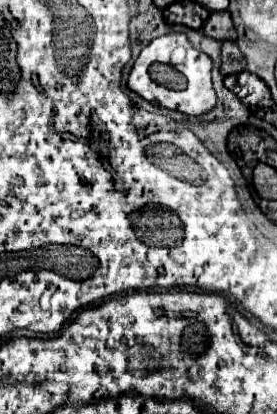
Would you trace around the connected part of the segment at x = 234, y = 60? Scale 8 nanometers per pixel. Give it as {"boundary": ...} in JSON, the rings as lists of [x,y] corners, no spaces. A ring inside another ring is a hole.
{"boundary":[[[224,41],[224,45],[222,45],[222,67],[220,67],[220,73],[226,77],[226,75],[242,73],[244,69],[246,69],[246,57],[238,49],[238,45],[234,41]]]}

